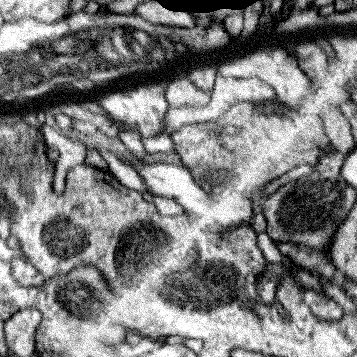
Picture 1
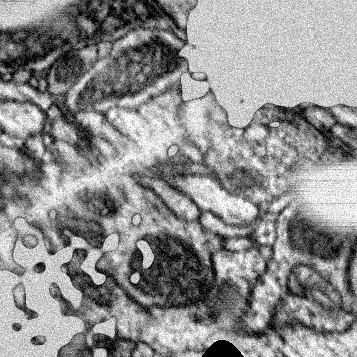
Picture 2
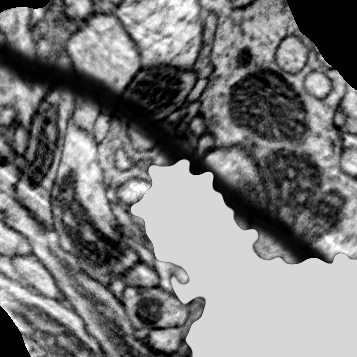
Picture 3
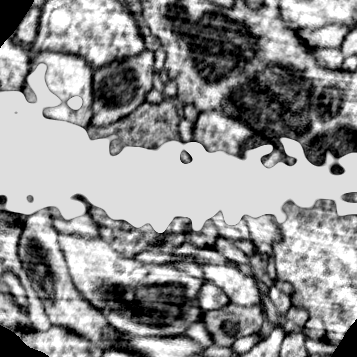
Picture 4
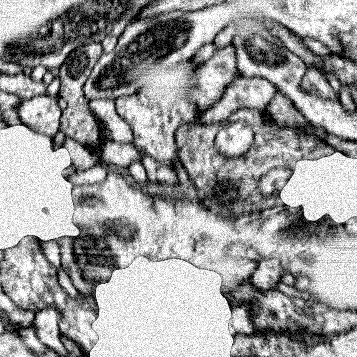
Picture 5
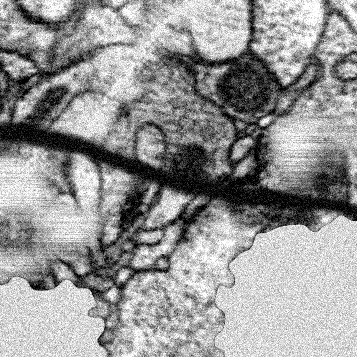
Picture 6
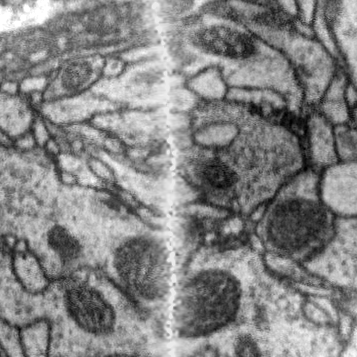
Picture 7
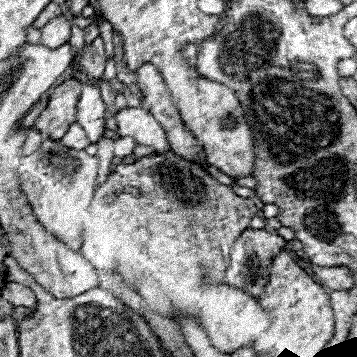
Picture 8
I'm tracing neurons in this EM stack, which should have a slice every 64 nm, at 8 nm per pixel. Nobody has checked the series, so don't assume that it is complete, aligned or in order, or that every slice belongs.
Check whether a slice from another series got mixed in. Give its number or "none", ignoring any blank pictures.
none

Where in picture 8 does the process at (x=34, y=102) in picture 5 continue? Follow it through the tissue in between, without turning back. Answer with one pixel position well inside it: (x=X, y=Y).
(x=58, y=31)

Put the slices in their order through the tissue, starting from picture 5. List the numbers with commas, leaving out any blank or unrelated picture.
5, 2, 1, 7, 6, 3, 4, 8

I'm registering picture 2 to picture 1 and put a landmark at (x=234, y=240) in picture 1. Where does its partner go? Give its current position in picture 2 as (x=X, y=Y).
(x=243, y=255)

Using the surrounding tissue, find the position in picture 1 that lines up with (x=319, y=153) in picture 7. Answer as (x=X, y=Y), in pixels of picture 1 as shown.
(x=333, y=134)

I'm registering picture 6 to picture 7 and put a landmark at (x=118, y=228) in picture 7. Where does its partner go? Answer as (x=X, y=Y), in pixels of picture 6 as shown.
(x=219, y=214)

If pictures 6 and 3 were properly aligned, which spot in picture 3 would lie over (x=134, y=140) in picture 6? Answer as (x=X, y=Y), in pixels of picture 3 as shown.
(x=126, y=137)

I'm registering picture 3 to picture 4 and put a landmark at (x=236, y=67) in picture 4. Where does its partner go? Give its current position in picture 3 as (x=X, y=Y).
(x=272, y=128)

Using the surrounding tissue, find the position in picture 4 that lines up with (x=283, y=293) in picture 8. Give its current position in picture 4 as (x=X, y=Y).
(x=107, y=50)

